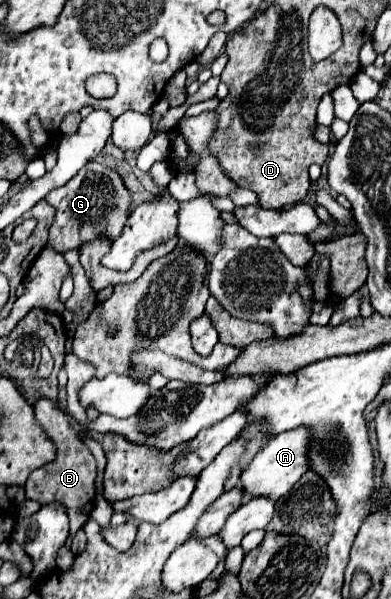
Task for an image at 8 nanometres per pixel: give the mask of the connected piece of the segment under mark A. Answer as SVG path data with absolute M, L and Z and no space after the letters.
M292 429L270 439L270 443L254 455L254 461L242 471L238 487L250 497L268 497L272 501L280 499L292 489L292 485L306 473L306 445L310 443L310 433L306 429Z

